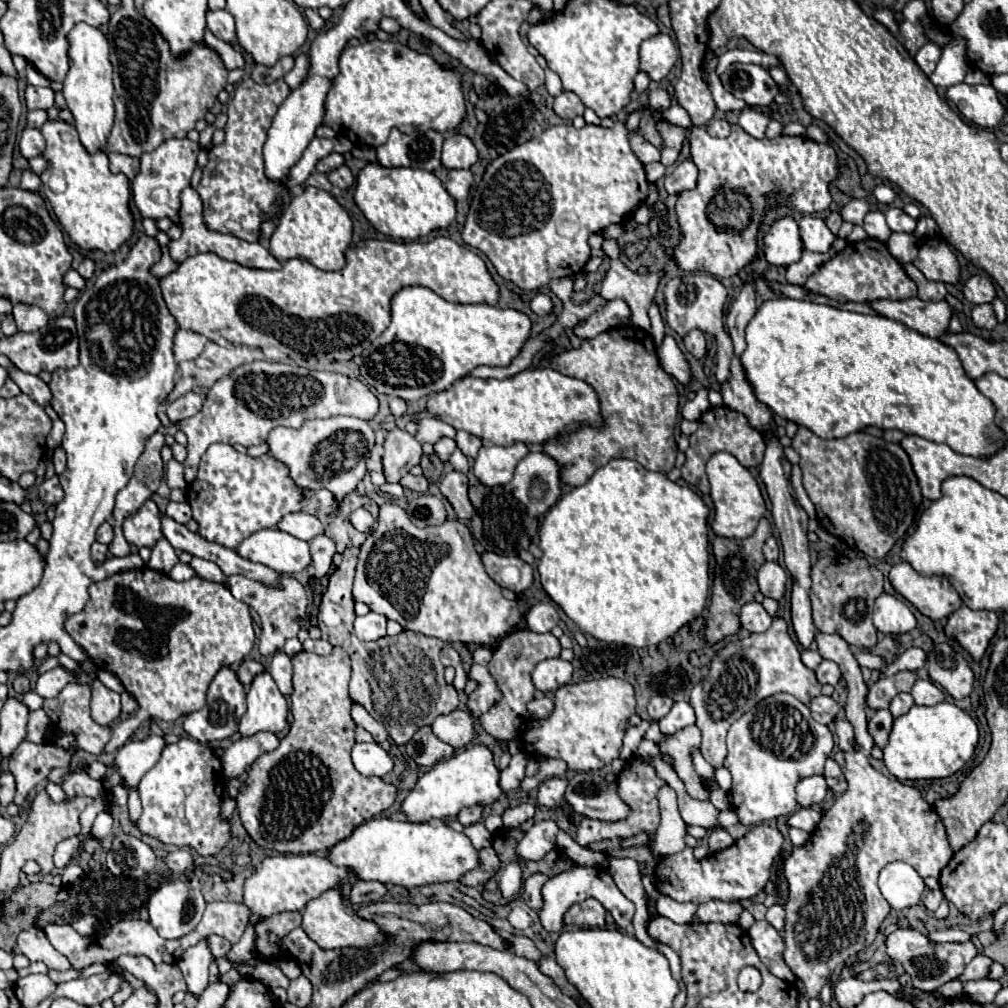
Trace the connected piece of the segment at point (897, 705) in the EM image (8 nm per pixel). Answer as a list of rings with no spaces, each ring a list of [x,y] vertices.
[[[901,693],[901,695],[897,695],[897,697],[891,701],[889,711],[893,713],[893,717],[899,717],[899,715],[907,713],[911,707],[913,707],[913,697],[911,697],[909,693]]]

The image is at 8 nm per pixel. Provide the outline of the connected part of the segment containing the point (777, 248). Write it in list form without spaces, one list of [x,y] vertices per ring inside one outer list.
[[[793,217],[777,219],[763,235],[763,255],[771,265],[791,265],[801,259],[803,243]]]

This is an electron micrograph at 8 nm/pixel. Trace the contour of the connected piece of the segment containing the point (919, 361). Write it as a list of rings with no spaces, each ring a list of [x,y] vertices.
[[[779,297],[763,301],[757,309],[745,329],[745,343],[741,367],[757,401],[767,405],[775,415],[803,425],[823,439],[845,437],[873,425],[945,443],[953,451],[971,457],[989,457],[1007,443],[1005,435],[993,423],[993,403],[965,375],[957,353],[939,339],[925,337],[903,323],[881,315],[863,315]]]

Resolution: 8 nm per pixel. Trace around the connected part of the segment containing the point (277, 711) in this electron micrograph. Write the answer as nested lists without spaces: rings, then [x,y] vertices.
[[[269,671],[259,673],[247,691],[247,711],[239,721],[239,733],[249,737],[257,731],[279,733],[287,727],[287,701],[273,683]]]

